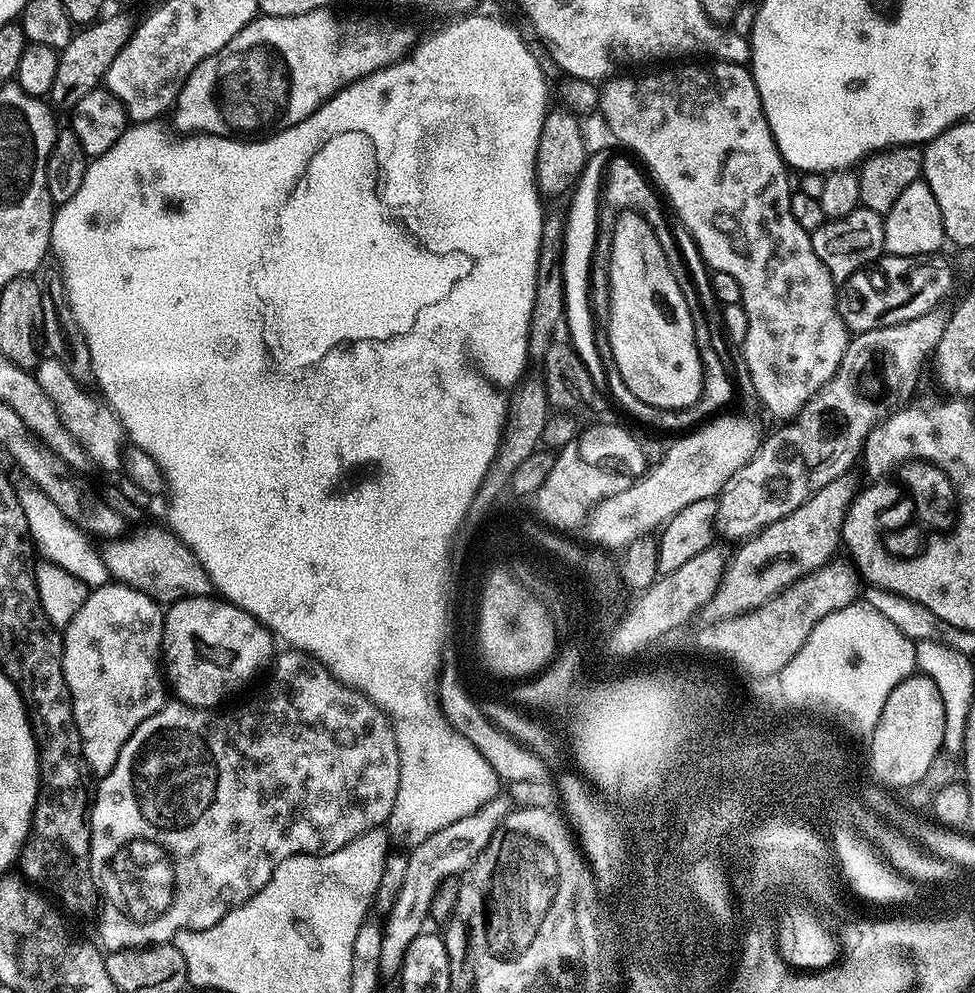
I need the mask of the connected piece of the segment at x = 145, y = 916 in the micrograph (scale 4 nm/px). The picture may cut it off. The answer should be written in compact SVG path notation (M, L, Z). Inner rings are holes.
M284 650L271 661L272 673L264 684L264 689L253 700L240 704L237 708L195 708L179 702L165 702L160 709L122 746L118 762L110 774L99 777L94 788L94 799L90 804L90 870L92 881L98 893L98 913L100 921L96 924L99 947L105 953L121 952L123 948L147 948L156 944L175 941L176 935L189 928L197 932L214 926L230 910L242 906L266 882L270 874L282 866L291 856L321 856L334 850L342 850L354 838L366 834L372 828L387 825L390 810L394 810L394 798L400 785L400 755L396 731L387 712L357 688L344 684L320 660L299 650Z

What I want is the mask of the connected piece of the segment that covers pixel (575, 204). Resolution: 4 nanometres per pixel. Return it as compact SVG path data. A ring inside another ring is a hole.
M593 151L587 165L576 181L568 207L566 224L566 238L563 246L563 288L565 327L570 334L569 341L575 351L582 358L583 364L590 372L591 381L598 390L605 389L610 380L610 374L604 370L605 361L599 354L599 341L596 338L596 323L590 304L590 272L593 252L598 234L598 219L602 215L603 181L608 163L612 157L611 151ZM573 195L573 196L572 196Z

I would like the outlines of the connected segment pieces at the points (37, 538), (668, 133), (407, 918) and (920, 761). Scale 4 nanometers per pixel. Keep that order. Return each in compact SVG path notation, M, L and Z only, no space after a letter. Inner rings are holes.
M27 482L17 483L16 493L26 514L28 535L32 537L35 551L39 555L41 552L49 560L47 563L51 567L68 571L89 589L101 588L103 584L109 583L108 568L104 565L101 549L92 545L95 543L87 532L74 526L74 522L70 522L70 518L66 518L66 514L62 514L62 510L58 510L58 506L54 506L54 502L50 502L50 498L46 498L46 494L42 494L42 490L38 490L34 485Z
M688 62L683 66L672 66L669 67L672 68L669 72L656 72L653 76L632 77L622 74L617 78L609 79L599 93L598 112L599 115L604 115L609 130L629 148L627 151L632 154L637 152L644 159L644 162L642 161L643 167L650 173L651 179L658 185L659 191L664 196L668 195L673 210L680 215L681 222L688 227L688 232L692 235L692 240L696 243L701 258L709 264L709 269L712 272L730 274L733 278L738 278L738 286L742 286L740 303L743 304L748 319L746 338L742 345L744 364L748 367L748 380L752 383L757 398L764 403L765 410L772 416L781 416L781 421L788 422L799 415L806 404L826 386L826 382L830 382L830 378L834 378L834 374L842 362L842 354L846 354L848 349L850 333L847 322L844 321L843 314L840 312L838 282L830 274L830 270L826 270L826 266L822 266L818 254L814 254L811 235L806 230L802 230L802 226L798 226L794 214L790 211L790 198L794 191L793 181L792 184L788 181L790 169L780 157L780 151L774 142L774 134L770 134L770 126L766 122L766 114L762 110L758 86L754 82L751 71L742 64L708 62L705 63L708 64L705 68L699 68L696 64L699 63Z
M497 794L490 798L474 814L466 814L466 818L458 818L458 822L450 822L438 834L426 838L426 842L415 845L412 854L406 858L406 878L402 882L402 890L394 902L391 911L386 914L383 923L382 954L380 960L381 977L397 977L403 967L406 950L410 950L410 942L425 931L432 915L432 903L442 885L453 878L459 878L471 868L473 862L486 850L490 838L500 829L508 813L513 811L514 803L505 794ZM453 876L453 877L452 877Z
M913 674L907 676L902 683L890 690L889 697L882 706L882 714L875 720L879 725L879 733L875 743L873 759L876 771L884 780L893 784L911 784L912 780L924 780L924 775L934 762L936 756L941 755L943 749L943 727L946 716L942 710L942 696L934 682L928 676Z

